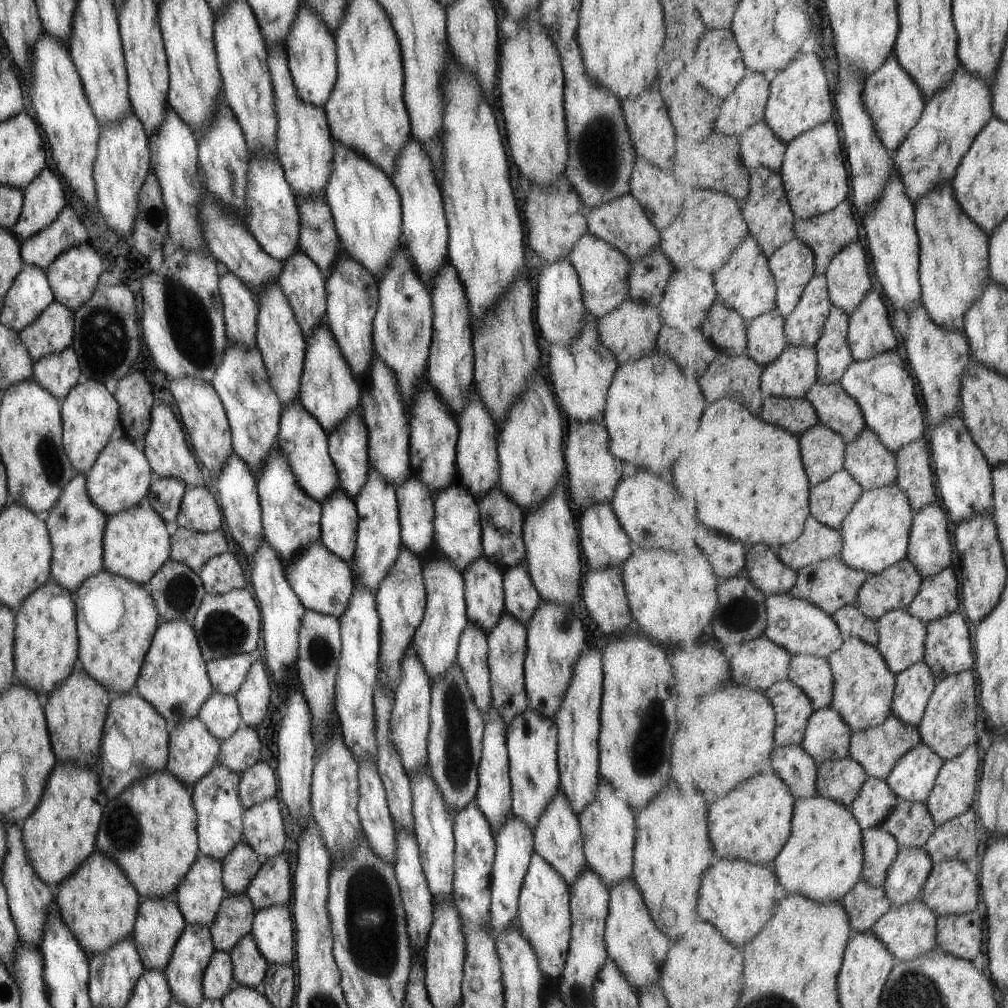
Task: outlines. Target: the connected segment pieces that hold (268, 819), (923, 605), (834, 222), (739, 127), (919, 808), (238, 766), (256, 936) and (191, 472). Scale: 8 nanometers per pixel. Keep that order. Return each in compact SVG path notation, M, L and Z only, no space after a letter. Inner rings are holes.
M275 797L262 800L243 811L241 840L255 854L265 859L277 856L283 850L283 820Z
M949 567L938 575L925 577L922 590L908 611L926 625L961 611L955 570Z
M844 200L834 211L828 212L826 215L819 215L807 220L796 219L794 222L797 238L801 239L815 253L817 276L826 276L830 264L845 247L863 241L864 236L859 232L860 222L857 222L855 215L853 206Z
M751 72L751 76L739 83L734 94L724 100L714 131L741 140L754 124L765 122L769 99L770 82L763 73Z
M898 798L898 807L894 814L881 827L898 840L900 848L923 849L938 826L926 803Z
M253 727L237 728L229 738L218 745L218 763L239 774L255 764L261 748L255 731Z
M271 905L254 911L250 933L268 964L289 965L293 960L293 921L287 907Z
M155 402L155 406L150 410L150 425L147 432L141 440L140 447L146 456L148 465L153 472L154 477L174 478L180 480L184 486L196 487L197 462L193 457L193 453L189 452L189 446L185 442L185 434L183 434L182 424L175 418L173 412L164 403Z

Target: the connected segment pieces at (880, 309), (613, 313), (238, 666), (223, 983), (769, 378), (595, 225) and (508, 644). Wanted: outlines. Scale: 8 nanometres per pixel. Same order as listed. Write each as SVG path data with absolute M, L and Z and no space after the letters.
M871 290L858 310L850 315L849 338L851 350L854 354L855 361L866 361L874 359L879 355L885 355L897 350L897 338L893 332L893 324L889 318L889 308L885 306L885 300Z
M626 298L621 304L597 320L596 335L600 343L612 352L618 364L622 365L627 361L636 361L651 354L662 325L658 307L644 305Z
M247 653L207 661L205 668L212 690L221 695L234 696L253 661L254 654Z
M213 950L201 977L205 999L221 1000L232 989L234 978L229 953Z
M789 345L762 374L764 396L802 399L818 380L819 361L816 347Z
M629 194L611 199L600 207L591 207L589 210L585 214L588 232L622 252L631 264L648 255L658 244L659 231L651 224L635 198Z
M503 612L495 626L486 634L486 645L488 648L486 663L490 676L490 704L502 717L507 725L514 716L521 714L528 708L528 700L523 678L523 661L525 654L526 628L515 617Z

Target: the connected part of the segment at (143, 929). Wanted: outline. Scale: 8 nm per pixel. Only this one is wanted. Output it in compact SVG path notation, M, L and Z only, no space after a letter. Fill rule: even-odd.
M172 891L171 895L159 899L142 898L139 901L131 939L136 946L142 965L147 971L151 969L164 970L171 958L174 944L185 926L185 919L173 899L174 892Z

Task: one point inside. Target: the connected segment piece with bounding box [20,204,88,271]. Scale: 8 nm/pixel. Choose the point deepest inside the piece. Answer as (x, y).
(65, 230)

